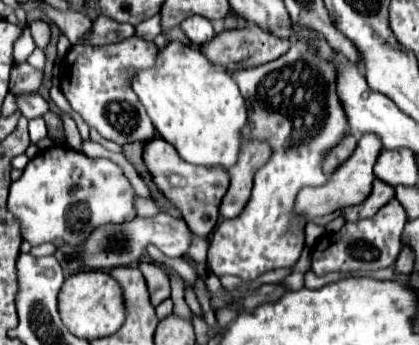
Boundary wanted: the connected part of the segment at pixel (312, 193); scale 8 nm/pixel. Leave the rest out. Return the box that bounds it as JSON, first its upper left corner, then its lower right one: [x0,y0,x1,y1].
[294,133,382,223]

